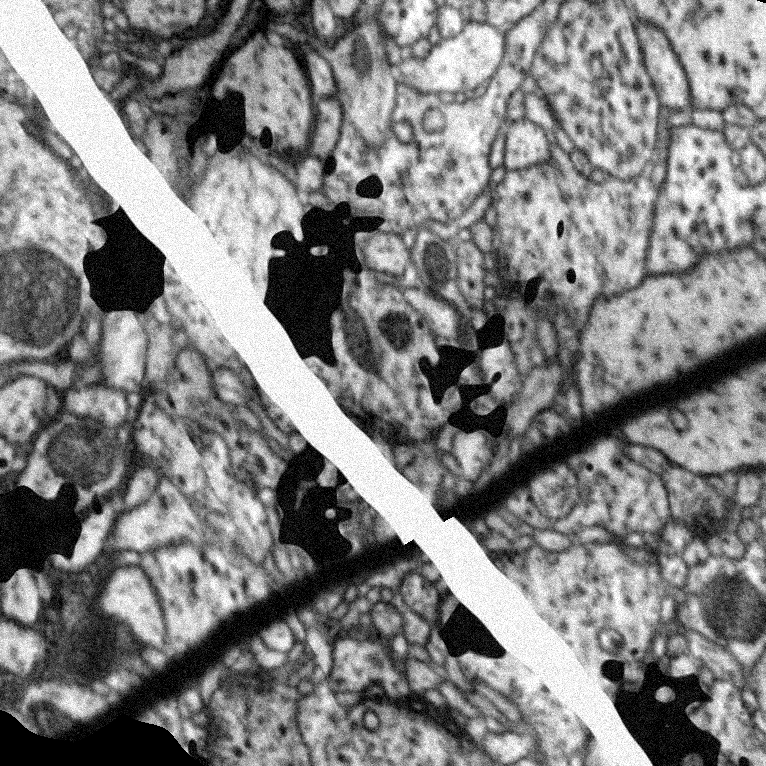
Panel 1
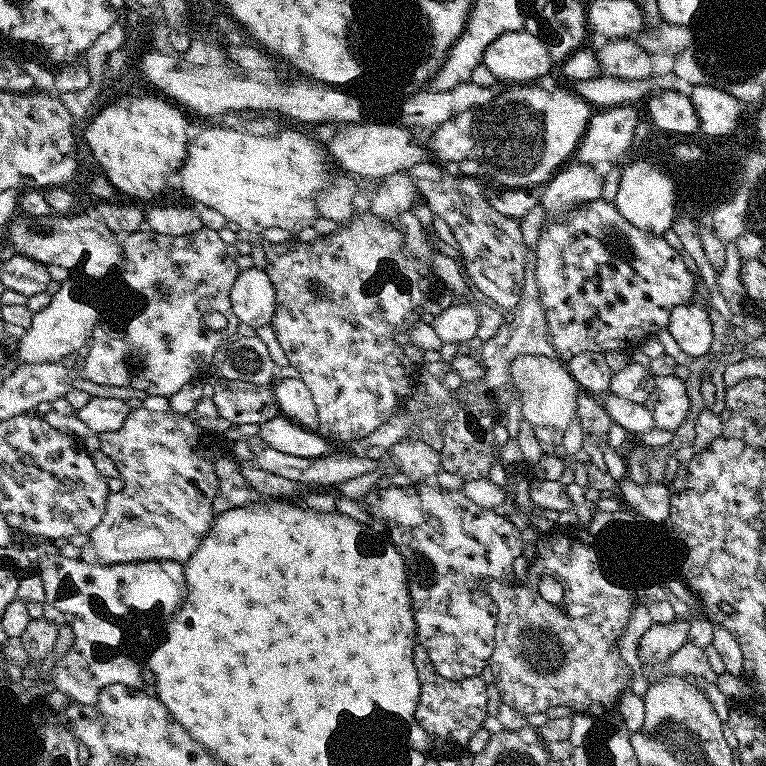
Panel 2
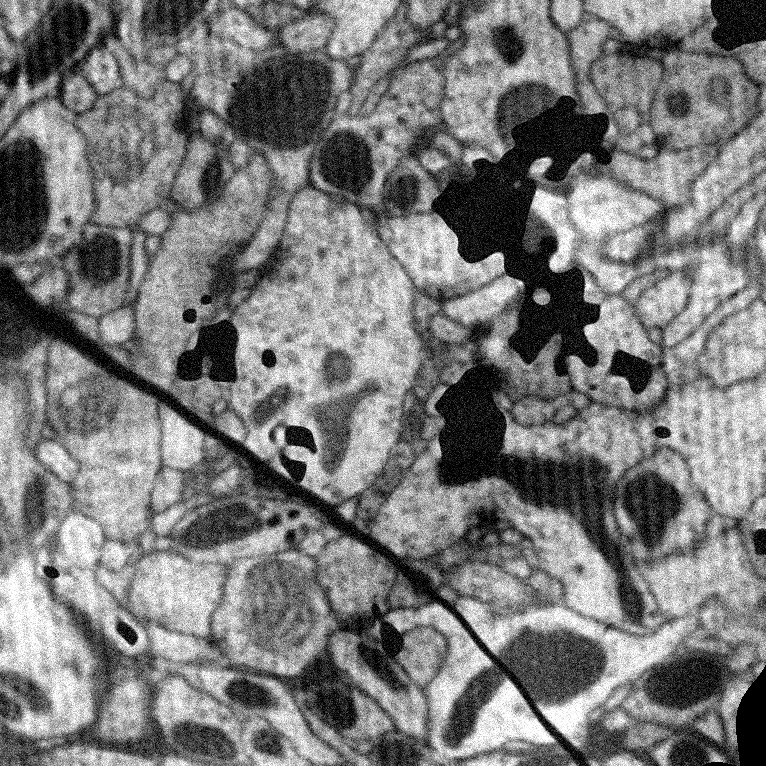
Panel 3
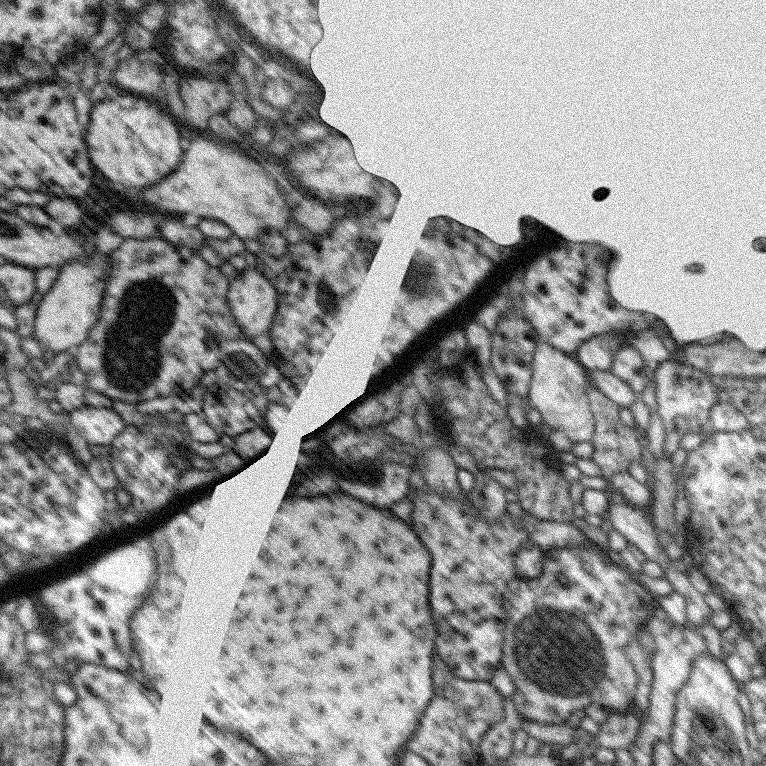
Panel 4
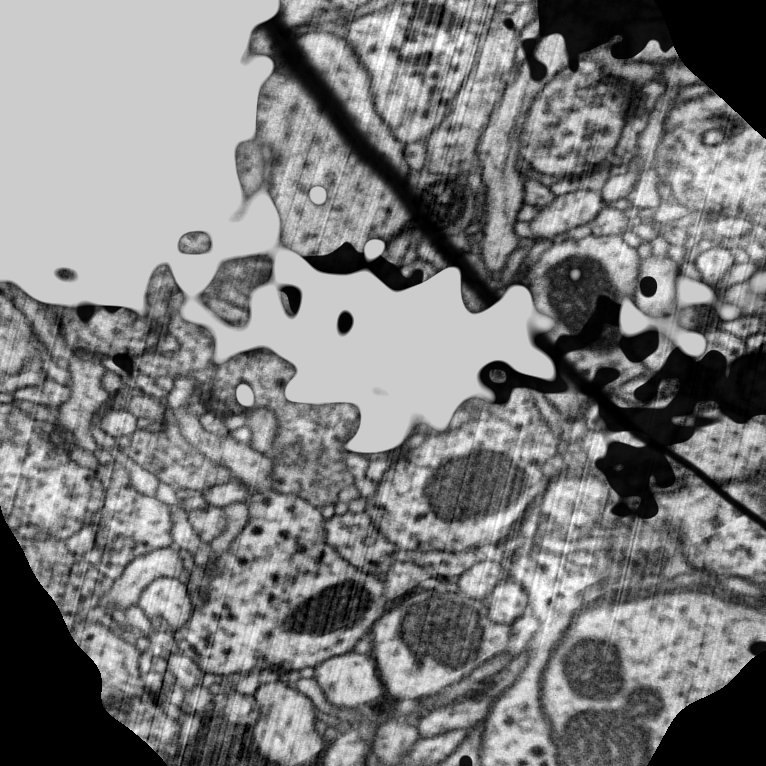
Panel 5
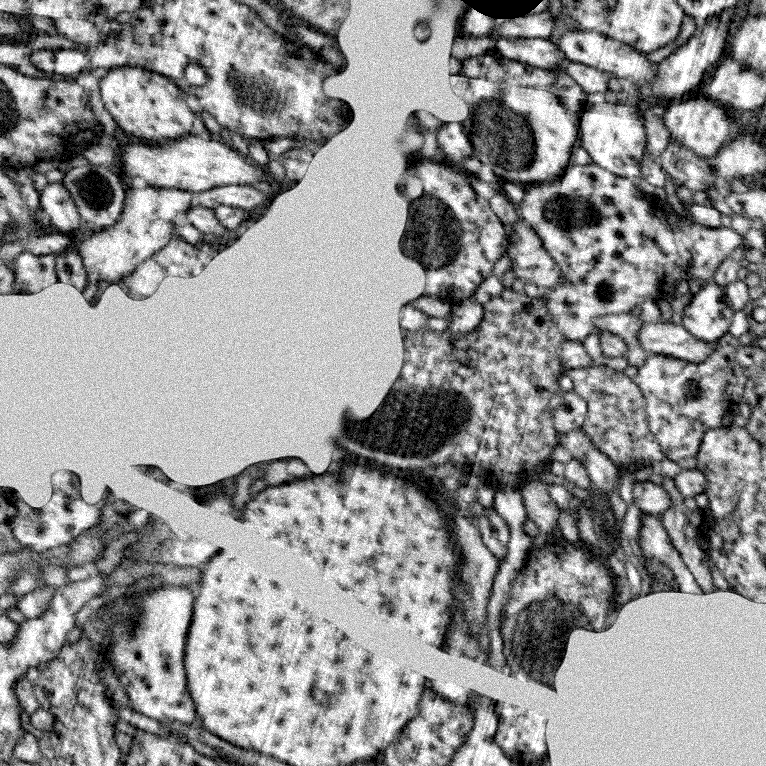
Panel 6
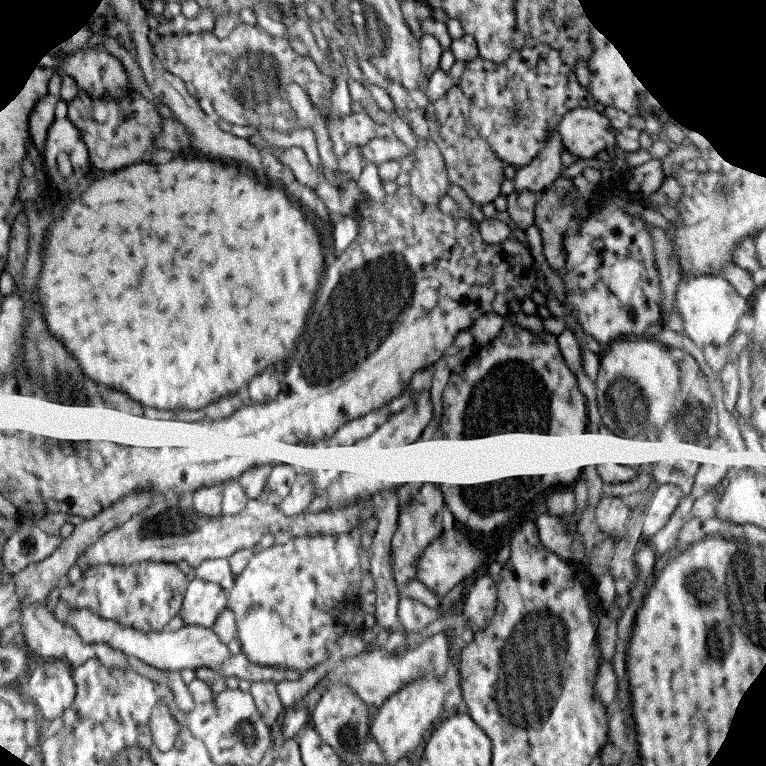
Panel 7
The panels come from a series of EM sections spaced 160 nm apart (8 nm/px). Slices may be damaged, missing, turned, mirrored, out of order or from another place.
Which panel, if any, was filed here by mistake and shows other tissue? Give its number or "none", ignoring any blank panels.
3

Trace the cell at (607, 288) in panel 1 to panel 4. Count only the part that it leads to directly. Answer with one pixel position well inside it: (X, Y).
(152, 474)

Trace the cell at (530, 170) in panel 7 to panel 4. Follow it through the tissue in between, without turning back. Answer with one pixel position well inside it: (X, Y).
(736, 357)

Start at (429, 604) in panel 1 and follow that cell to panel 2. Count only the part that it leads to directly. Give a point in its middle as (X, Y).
(545, 495)

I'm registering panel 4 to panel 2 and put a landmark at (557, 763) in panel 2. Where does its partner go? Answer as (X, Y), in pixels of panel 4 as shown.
(574, 765)

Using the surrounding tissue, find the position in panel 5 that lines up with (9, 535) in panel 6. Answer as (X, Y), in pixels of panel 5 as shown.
(583, 64)

